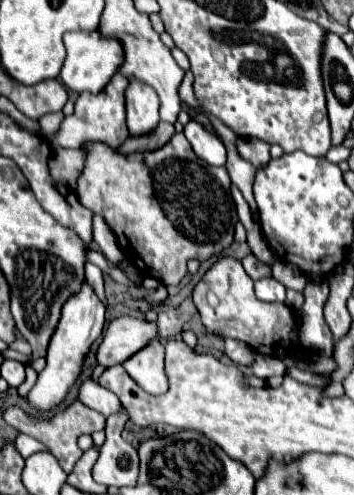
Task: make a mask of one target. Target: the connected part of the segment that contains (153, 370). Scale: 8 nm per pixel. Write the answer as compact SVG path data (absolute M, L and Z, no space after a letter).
M155 338L147 348L141 348L135 356L123 362L129 376L149 394L167 392L167 378L163 370L163 344Z

